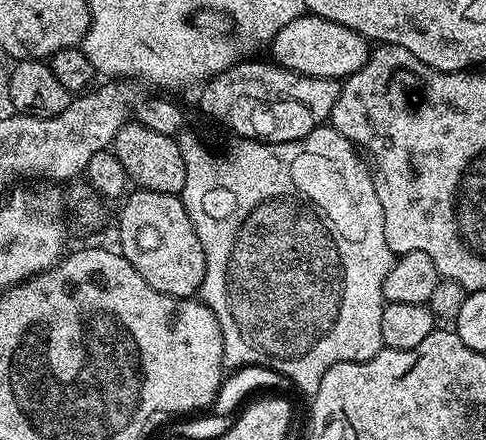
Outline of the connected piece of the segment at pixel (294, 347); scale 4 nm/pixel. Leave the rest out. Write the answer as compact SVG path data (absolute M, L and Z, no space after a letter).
M188 133L182 134L179 142L185 166L185 184L180 196L205 254L199 299L219 323L224 366L275 369L294 388L312 397L331 365L375 357L383 347L381 322L386 302L381 283L384 279L381 275L361 275L357 259L325 259L329 251L321 251L325 247L321 235L313 235L317 239L317 255L313 255L313 243L309 243L309 231L305 231L309 227L309 211L301 211L301 163L305 163L301 155L317 151L313 139L286 143L237 139L226 155L212 155Z

